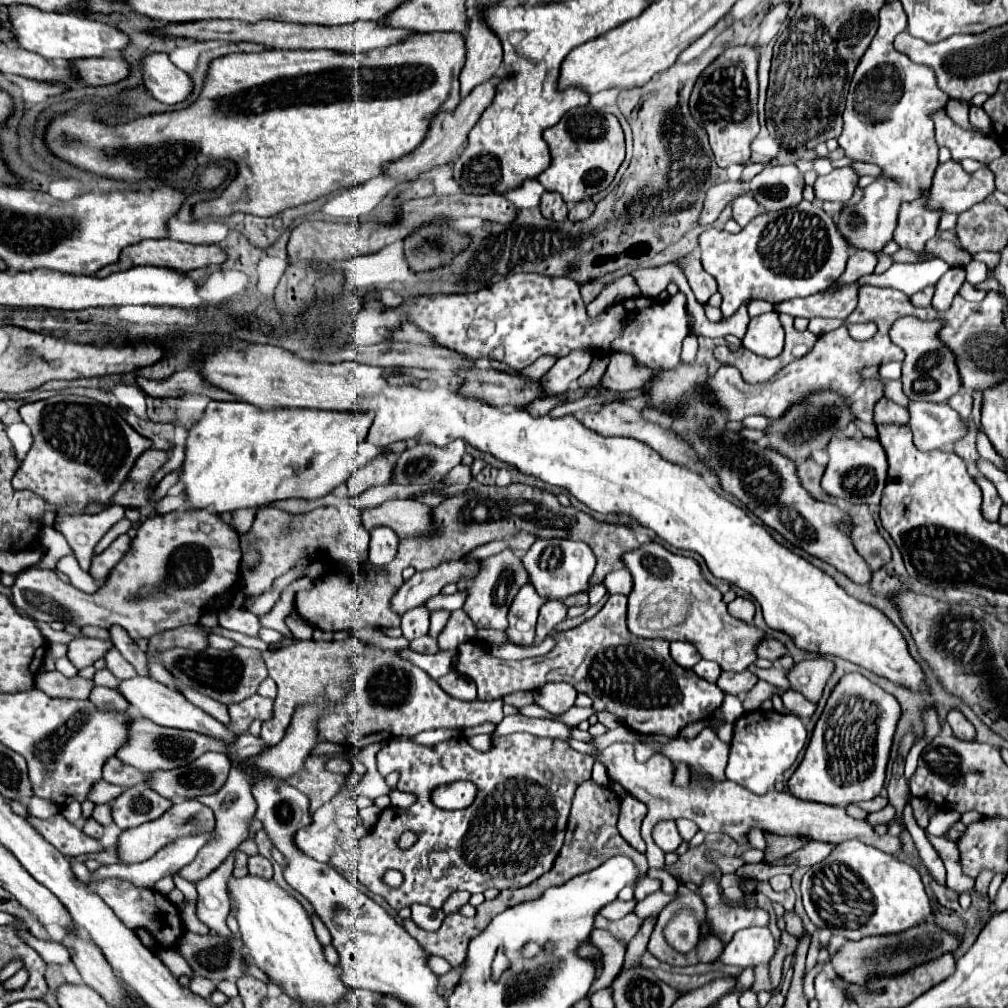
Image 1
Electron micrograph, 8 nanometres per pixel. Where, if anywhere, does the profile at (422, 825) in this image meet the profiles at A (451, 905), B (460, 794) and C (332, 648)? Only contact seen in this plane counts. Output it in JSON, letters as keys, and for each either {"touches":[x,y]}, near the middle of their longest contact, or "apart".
{"A":{"touches":[453,892]},"B":{"touches":[450,783]},"C":{"touches":[396,738]}}

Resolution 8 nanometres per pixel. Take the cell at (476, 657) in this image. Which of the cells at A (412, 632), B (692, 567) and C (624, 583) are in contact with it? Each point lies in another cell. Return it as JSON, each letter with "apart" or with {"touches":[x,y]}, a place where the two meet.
{"A":"apart","B":{"touches":[638,635]},"C":{"touches":[620,594]}}

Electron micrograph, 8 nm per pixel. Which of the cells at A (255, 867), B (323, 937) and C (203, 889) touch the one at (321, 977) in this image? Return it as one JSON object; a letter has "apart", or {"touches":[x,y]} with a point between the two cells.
{"A":{"touches":[259,875]},"B":{"touches":[314,933]},"C":{"touches":[226,886]}}

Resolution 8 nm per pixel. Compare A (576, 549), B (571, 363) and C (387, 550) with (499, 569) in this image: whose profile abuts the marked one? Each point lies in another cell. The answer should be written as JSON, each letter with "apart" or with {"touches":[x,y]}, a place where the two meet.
{"A":{"touches":[525,569]},"B":"apart","C":"apart"}

